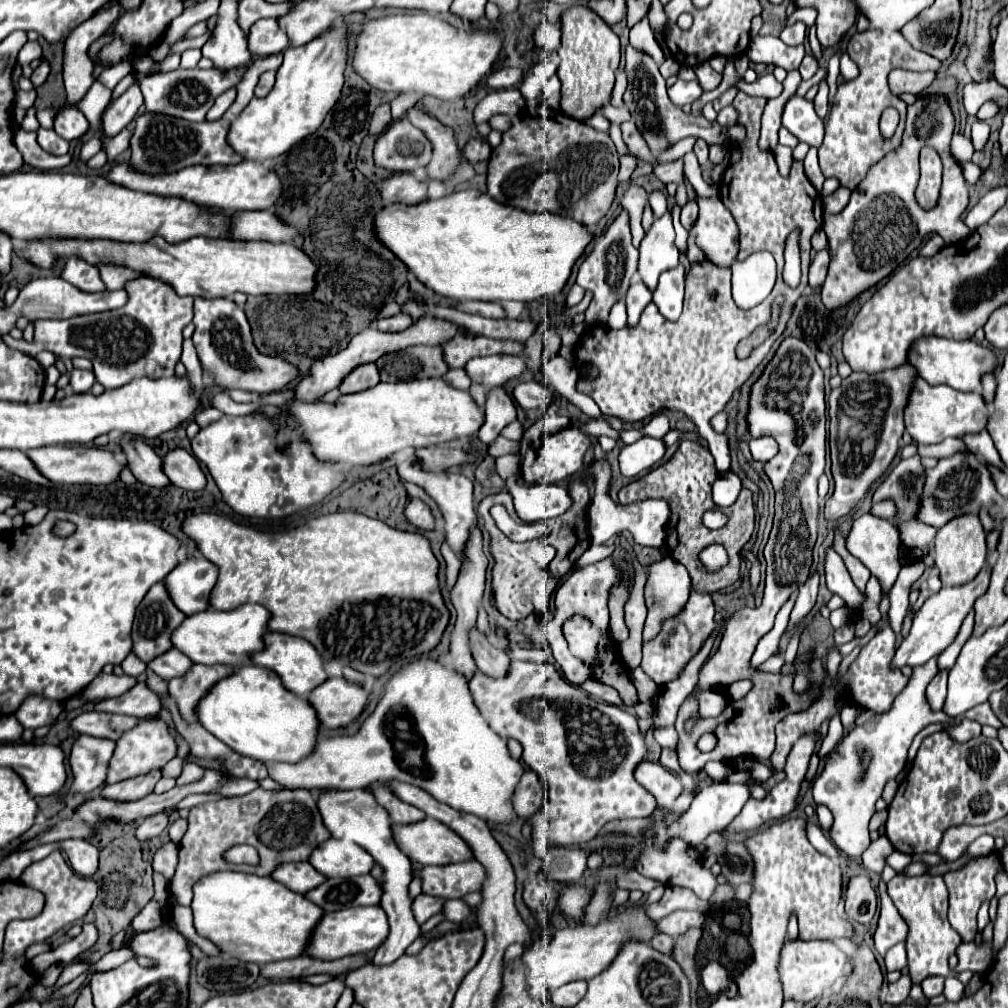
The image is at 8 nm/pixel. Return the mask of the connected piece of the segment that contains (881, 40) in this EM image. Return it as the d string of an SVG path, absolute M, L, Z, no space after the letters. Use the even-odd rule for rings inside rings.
M865 30L865 32L855 32L849 38L847 52L851 60L859 66L859 76L853 80L847 80L839 84L837 94L833 98L833 108L829 114L829 120L825 122L825 140L819 148L819 166L825 174L825 178L833 176L841 182L841 186L855 190L857 184L865 178L869 168L877 164L885 154L897 150L901 146L901 138L905 132L905 112L907 104L891 92L887 76L893 68L903 68L903 70L939 70L941 62L921 50L915 50L905 42L905 36L901 32L885 32L885 30ZM885 108L897 108L901 114L901 122L897 126L897 132L891 140L883 140L877 130L879 116Z

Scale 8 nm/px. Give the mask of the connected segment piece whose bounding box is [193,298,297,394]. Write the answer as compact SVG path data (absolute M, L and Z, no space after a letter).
M195 298L195 334L193 334L193 344L197 348L201 366L207 370L207 376L227 388L241 388L253 394L267 394L275 390L283 390L287 384L291 384L297 376L297 370L273 356L263 356L257 352L253 346L251 338L251 328L245 318L245 312L229 298L215 298L215 300L205 300L205 298Z

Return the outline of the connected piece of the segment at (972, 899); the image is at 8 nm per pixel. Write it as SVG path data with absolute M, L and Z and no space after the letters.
M991 852L987 856L977 856L969 860L959 870L945 874L945 884L951 894L951 908L949 908L949 922L957 930L963 942L973 942L977 934L977 912L985 900L991 900L995 896L995 876L1003 872L1003 862L999 852Z

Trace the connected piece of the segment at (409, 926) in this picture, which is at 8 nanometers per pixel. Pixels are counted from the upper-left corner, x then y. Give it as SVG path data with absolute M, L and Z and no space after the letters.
M331 790L331 792L321 794L317 804L321 810L323 822L329 828L333 838L345 838L345 840L351 840L351 842L363 846L375 858L375 862L381 866L381 888L383 888L381 908L387 912L391 932L389 932L389 938L377 948L377 952L373 956L373 964L375 966L393 964L399 956L405 954L407 946L421 934L421 930L419 930L419 924L415 922L415 916L411 910L411 904L413 904L413 898L409 896L409 884L413 880L411 862L409 862L409 858L405 858L405 854L399 850L399 846L393 840L389 814L385 808L381 808L377 804L375 796L365 790L345 790L345 792Z

